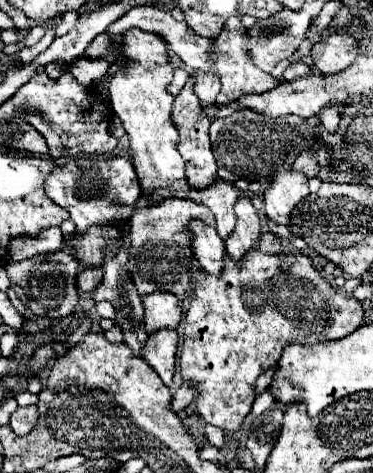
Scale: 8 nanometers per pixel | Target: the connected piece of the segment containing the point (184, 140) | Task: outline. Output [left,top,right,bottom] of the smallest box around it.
[171,77,217,189]

